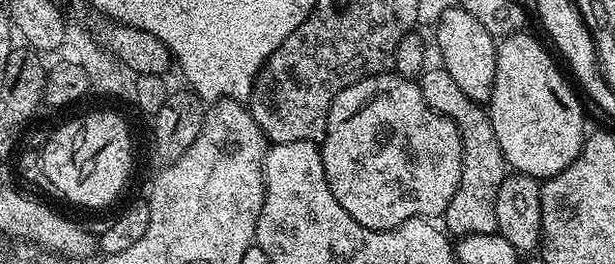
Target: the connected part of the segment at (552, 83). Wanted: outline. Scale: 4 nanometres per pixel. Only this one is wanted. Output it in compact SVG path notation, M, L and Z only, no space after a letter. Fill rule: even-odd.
M526 33L512 34L497 43L496 76L488 113L507 167L545 180L568 168L581 152L584 141L582 106L574 95L575 87L566 83L567 75L558 71L555 55Z

